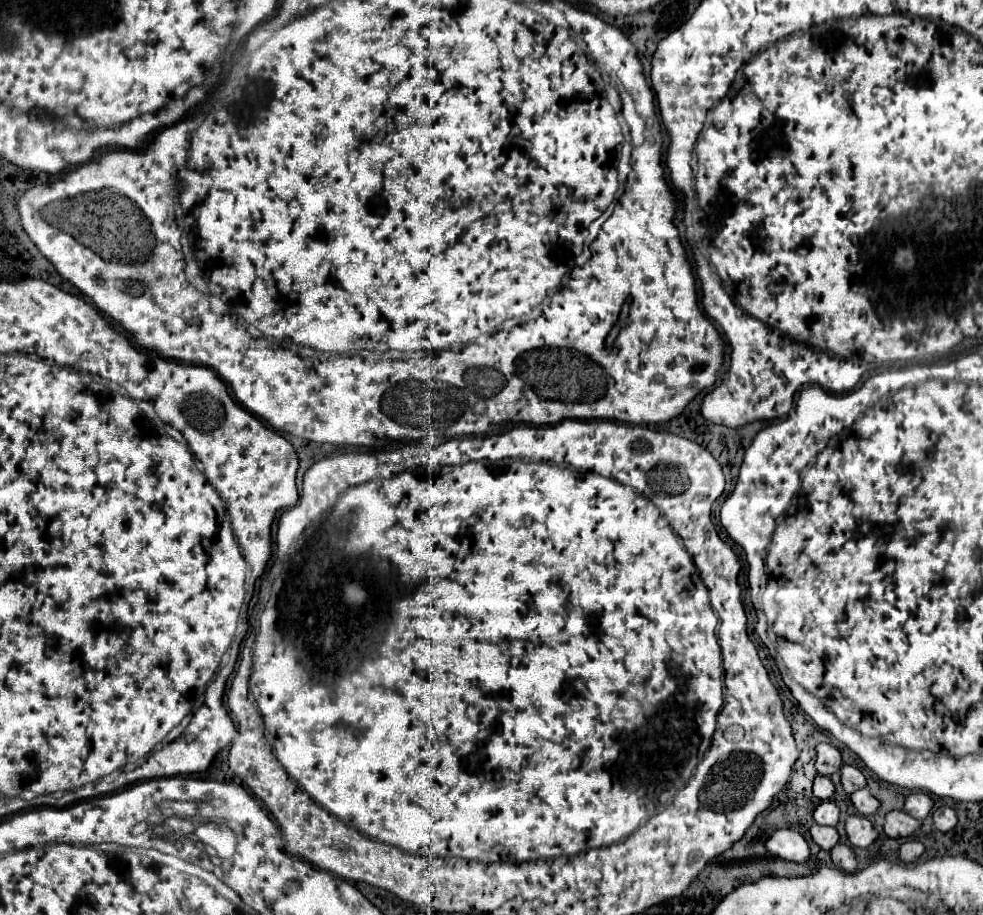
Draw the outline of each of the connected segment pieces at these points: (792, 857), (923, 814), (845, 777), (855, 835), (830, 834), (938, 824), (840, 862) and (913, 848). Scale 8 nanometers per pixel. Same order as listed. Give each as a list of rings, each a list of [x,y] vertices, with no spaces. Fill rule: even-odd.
[[[792,829],[774,831],[766,841],[766,847],[774,857],[780,857],[784,861],[804,863],[810,859],[810,845],[798,831]]]
[[[910,793],[908,797],[906,797],[906,805],[904,805],[904,809],[906,809],[906,813],[908,815],[912,815],[914,819],[926,819],[928,817],[928,813],[932,811],[932,807],[934,807],[934,801],[930,799],[930,795],[926,795],[926,793]]]
[[[842,765],[840,775],[842,775],[842,787],[844,787],[844,791],[848,795],[854,793],[854,791],[858,791],[858,789],[864,789],[866,787],[866,779],[864,779],[862,771],[858,771],[852,765]]]
[[[848,817],[846,819],[846,835],[854,847],[866,849],[874,843],[876,831],[866,817]]]
[[[812,825],[810,829],[812,839],[816,845],[820,845],[822,849],[830,851],[836,843],[838,843],[838,831],[834,827],[822,827],[822,825]]]
[[[940,807],[940,809],[934,811],[934,827],[936,827],[938,831],[948,833],[950,829],[954,829],[956,823],[958,823],[958,819],[956,819],[954,809],[950,809],[950,807]]]
[[[838,843],[838,845],[832,849],[832,861],[834,861],[834,865],[836,865],[838,869],[848,871],[848,873],[856,871],[856,865],[858,865],[856,855],[854,855],[854,849],[848,847],[848,845],[842,845],[842,843]]]
[[[904,841],[900,847],[900,859],[904,863],[914,863],[924,853],[924,845],[920,841]]]

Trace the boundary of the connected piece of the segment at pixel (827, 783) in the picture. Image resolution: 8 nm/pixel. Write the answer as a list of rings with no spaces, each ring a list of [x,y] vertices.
[[[818,775],[818,777],[814,779],[814,795],[816,795],[818,799],[828,801],[828,799],[832,799],[834,791],[836,791],[836,789],[834,789],[834,783],[832,783],[828,777]]]

